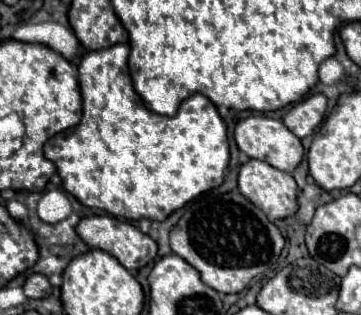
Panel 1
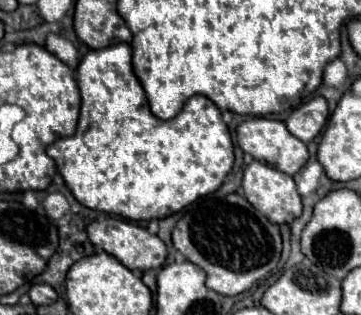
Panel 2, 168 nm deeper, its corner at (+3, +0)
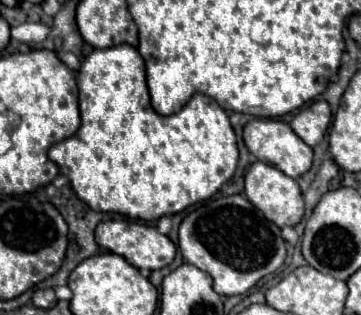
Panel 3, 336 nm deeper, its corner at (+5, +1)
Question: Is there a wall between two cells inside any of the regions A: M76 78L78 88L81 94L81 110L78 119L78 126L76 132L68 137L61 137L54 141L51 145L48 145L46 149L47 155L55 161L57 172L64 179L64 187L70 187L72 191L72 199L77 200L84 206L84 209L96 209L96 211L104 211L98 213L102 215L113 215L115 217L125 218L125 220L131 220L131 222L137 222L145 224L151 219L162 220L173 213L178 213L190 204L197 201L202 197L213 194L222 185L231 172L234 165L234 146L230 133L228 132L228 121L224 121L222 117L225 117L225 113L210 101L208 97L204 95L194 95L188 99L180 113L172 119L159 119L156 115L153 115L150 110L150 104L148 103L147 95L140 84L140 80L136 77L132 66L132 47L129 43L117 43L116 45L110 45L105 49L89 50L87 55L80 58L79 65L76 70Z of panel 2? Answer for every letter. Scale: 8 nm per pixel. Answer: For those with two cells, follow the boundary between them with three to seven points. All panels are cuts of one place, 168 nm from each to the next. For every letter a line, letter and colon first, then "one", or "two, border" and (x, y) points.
A: one

